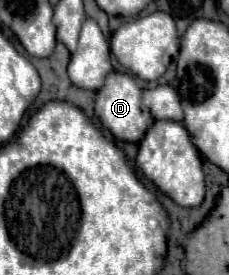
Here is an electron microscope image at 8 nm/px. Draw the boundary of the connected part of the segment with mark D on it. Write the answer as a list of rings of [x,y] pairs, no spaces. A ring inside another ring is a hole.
[[[112,71],[106,77],[104,87],[98,91],[96,95],[96,107],[94,113],[98,115],[100,123],[116,137],[122,141],[130,141],[130,143],[138,143],[146,129],[148,129],[148,119],[142,113],[142,89],[136,85],[134,77],[128,73],[118,73]]]

